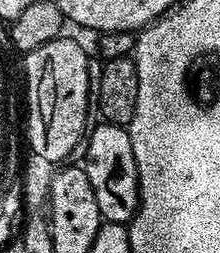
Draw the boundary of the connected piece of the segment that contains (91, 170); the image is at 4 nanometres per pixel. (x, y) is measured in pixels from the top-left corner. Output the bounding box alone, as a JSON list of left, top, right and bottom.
[82,122,140,225]

